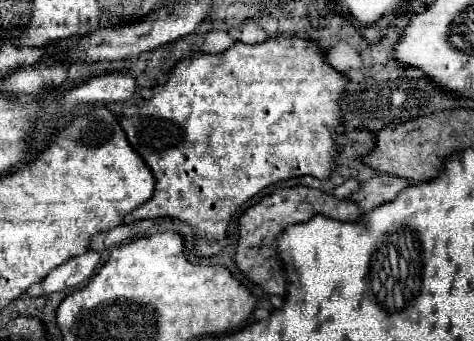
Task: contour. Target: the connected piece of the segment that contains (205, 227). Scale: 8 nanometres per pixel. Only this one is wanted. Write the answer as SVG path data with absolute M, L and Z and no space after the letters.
M271 37L259 45L235 43L223 53L199 51L181 59L169 73L167 83L155 87L153 97L145 101L139 115L121 119L129 143L153 167L157 177L153 197L129 213L125 224L137 219L177 217L193 227L199 237L197 253L201 257L217 255L227 247L227 229L235 213L263 187L297 175L313 175L317 179L331 175L339 151L337 127L341 127L337 99L345 83L345 75L327 63L325 51L315 41L301 37Z

